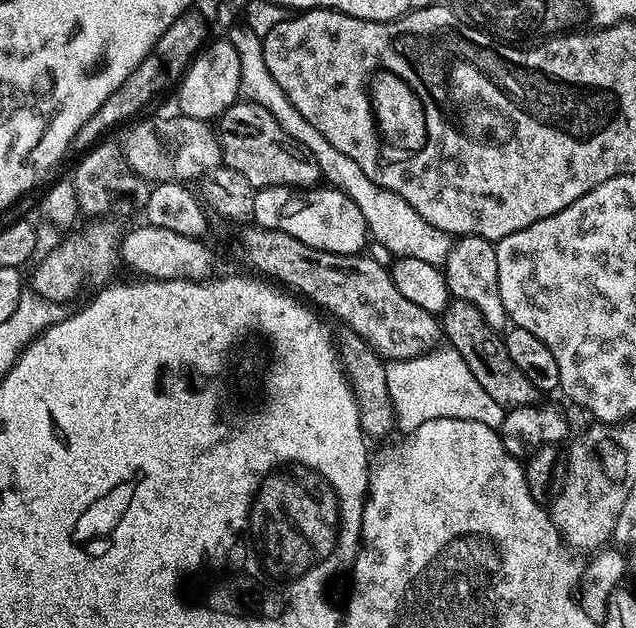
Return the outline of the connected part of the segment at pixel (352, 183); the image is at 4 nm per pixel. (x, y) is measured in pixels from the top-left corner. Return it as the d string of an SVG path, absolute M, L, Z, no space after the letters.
M241 22L236 23L227 30L227 39L235 46L236 53L239 55L240 86L238 93L248 103L263 106L263 110L271 113L275 122L279 122L285 135L300 144L312 156L314 162L321 167L322 177L332 187L345 192L347 198L351 198L351 202L355 202L355 206L359 206L359 210L363 210L365 227L372 239L374 236L387 251L394 252L392 254L394 257L419 258L423 262L431 262L438 266L444 265L451 243L449 233L432 228L407 201L399 198L391 190L379 187L371 178L367 178L367 174L363 174L363 170L359 170L359 162L355 162L351 158L347 158L347 154L335 150L335 146L331 146L331 142L327 142L327 138L323 138L323 134L319 134L319 130L315 130L315 126L311 126L307 122L307 118L303 118L303 114L299 114L299 110L295 110L295 106L291 106L287 94L283 94L283 90L271 76L271 72L263 60L263 38L260 33L241 24Z

